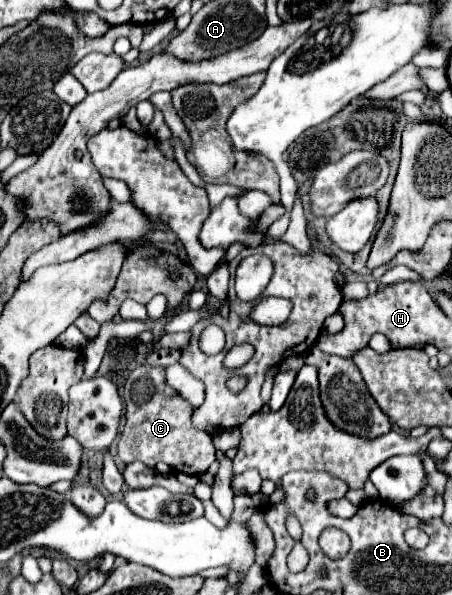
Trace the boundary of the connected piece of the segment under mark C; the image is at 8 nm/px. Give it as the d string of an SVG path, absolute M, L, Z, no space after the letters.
M137 366L125 382L125 428L119 438L117 454L129 464L141 460L147 466L165 462L171 468L187 474L203 474L215 462L215 446L207 432L197 430L191 424L193 406L167 384L163 366Z

